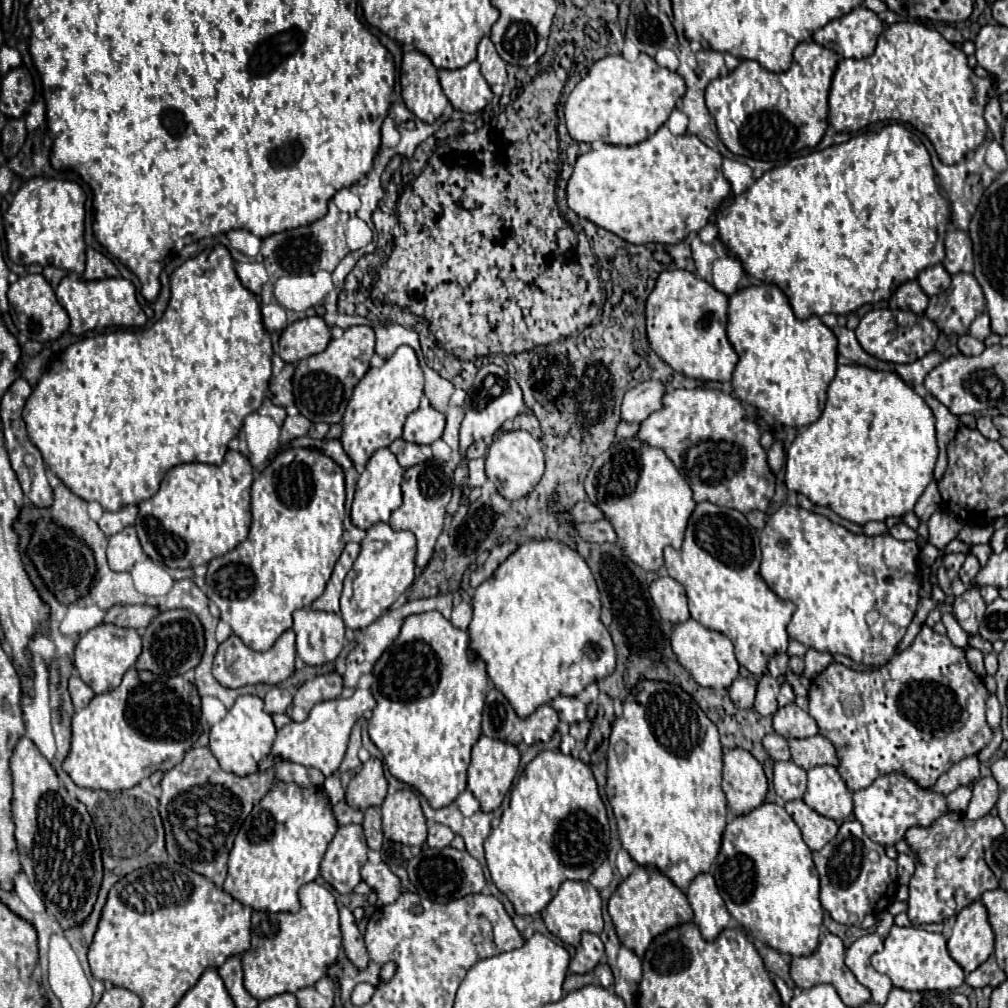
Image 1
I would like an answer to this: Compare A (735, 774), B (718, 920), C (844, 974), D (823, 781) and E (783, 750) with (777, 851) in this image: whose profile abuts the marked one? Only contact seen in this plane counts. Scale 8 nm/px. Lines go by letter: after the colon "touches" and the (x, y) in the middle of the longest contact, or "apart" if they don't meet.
A: touches (748, 811)
B: touches (721, 895)
C: touches (814, 950)
D: apart
E: apart

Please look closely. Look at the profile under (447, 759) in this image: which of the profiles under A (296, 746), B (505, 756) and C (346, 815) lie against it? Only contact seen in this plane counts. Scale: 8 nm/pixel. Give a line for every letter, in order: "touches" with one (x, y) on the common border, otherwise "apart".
A: touches (374, 700)
B: touches (469, 760)
C: apart

